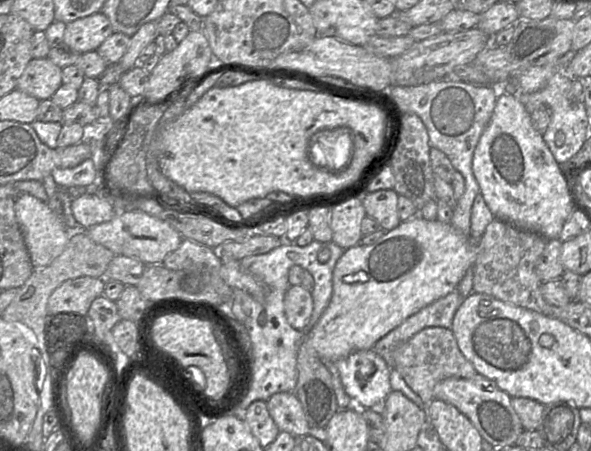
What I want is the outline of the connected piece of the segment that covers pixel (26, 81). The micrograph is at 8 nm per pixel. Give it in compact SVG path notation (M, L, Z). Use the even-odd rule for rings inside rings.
M49 58L31 59L18 79L16 89L42 101L51 99L62 84L62 69Z

